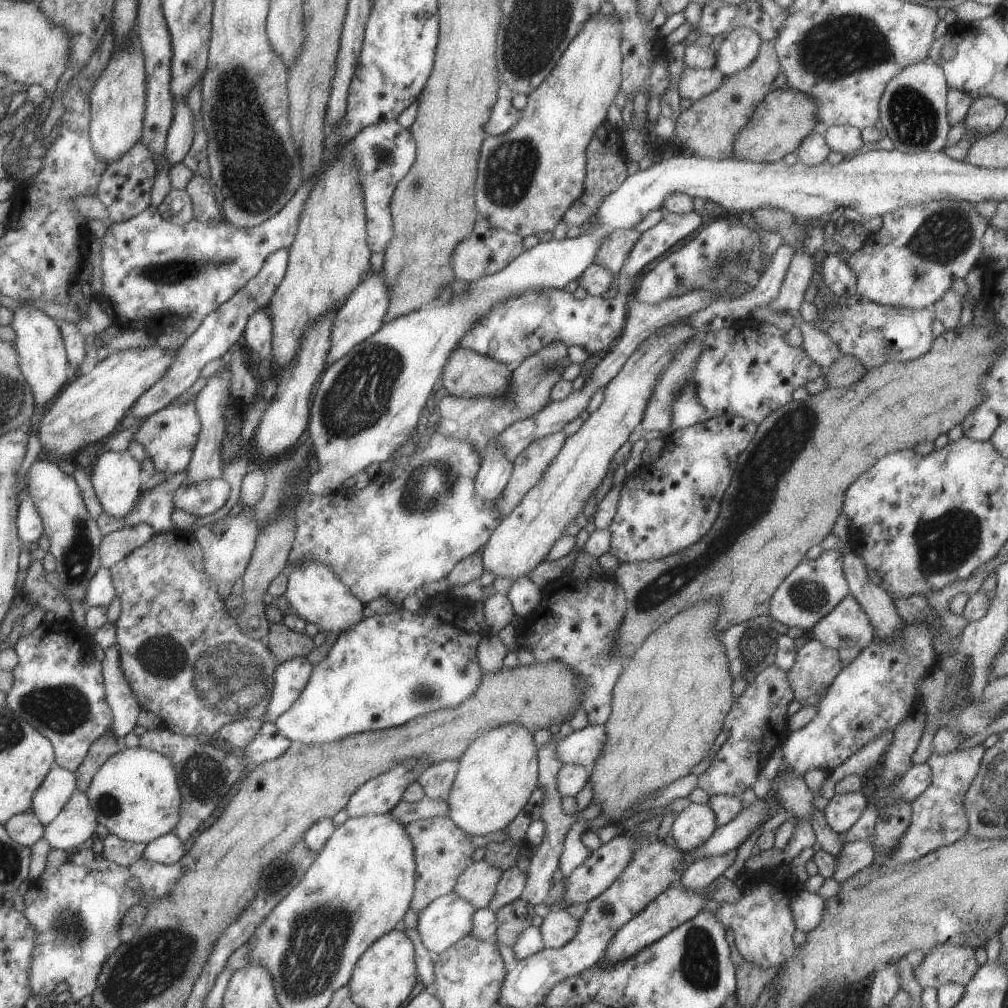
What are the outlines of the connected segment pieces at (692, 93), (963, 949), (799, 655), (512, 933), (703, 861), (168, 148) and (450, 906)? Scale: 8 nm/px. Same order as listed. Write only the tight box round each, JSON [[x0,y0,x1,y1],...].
[[677,67,723,102],[911,943,977,989],[787,633,842,706],[495,898,534,946],[679,849,737,890],[165,102,193,167],[415,892,475,956]]

